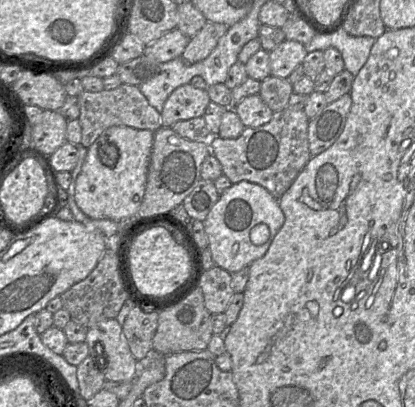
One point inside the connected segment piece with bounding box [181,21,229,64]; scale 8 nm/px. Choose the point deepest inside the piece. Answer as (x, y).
(199, 47)

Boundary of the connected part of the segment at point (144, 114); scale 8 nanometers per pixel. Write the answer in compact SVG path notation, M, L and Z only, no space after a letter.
M122 83L112 90L82 91L77 99L80 108L78 120L82 131L80 144L87 149L103 131L112 126L129 126L152 132L162 127L161 114L150 105L146 97L140 92L139 86Z

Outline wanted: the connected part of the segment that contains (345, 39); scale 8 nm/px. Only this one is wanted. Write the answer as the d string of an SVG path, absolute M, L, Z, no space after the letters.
M344 29L331 35L317 35L314 34L312 40L305 45L307 52L313 52L316 50L324 51L329 47L334 47L342 54L344 60L344 66L347 71L356 76L361 68L365 65L371 49L376 39L370 36L352 36L348 34Z

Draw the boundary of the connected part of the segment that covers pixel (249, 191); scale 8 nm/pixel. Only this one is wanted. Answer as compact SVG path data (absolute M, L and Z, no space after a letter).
M240 181L225 189L203 221L208 248L216 266L236 273L265 255L285 222L279 199L263 186Z

